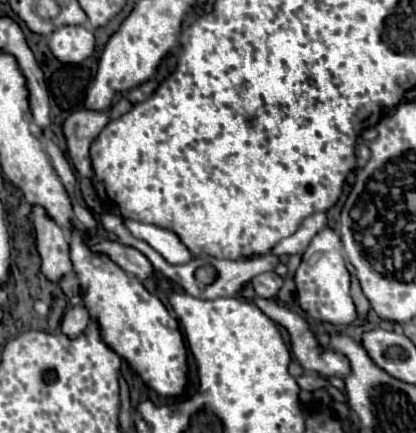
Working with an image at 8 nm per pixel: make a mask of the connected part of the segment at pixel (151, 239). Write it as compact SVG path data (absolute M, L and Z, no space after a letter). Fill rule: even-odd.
M126 219L124 225L136 239L142 239L152 249L156 249L170 265L188 263L192 259L190 251L184 247L184 243L180 241L180 237L174 231L162 229L156 225L146 225L146 223L132 221L132 219Z

